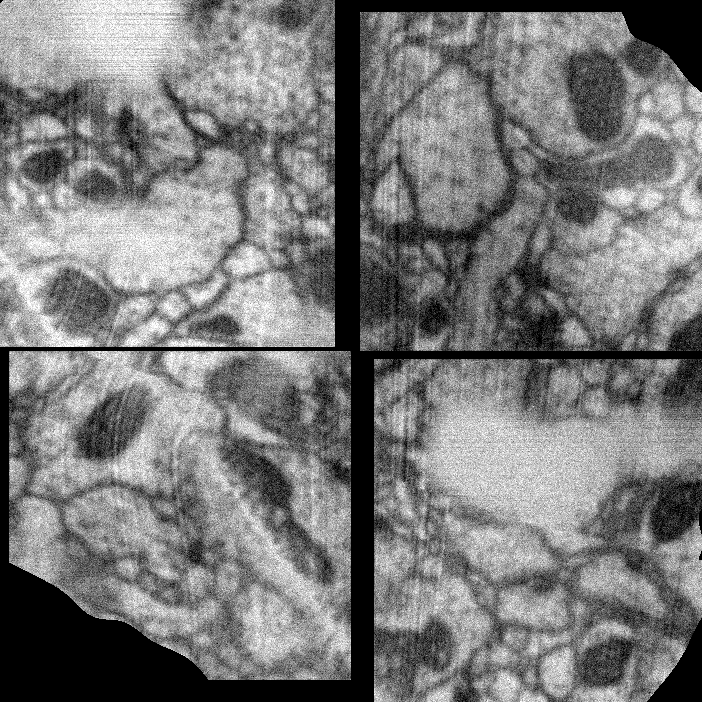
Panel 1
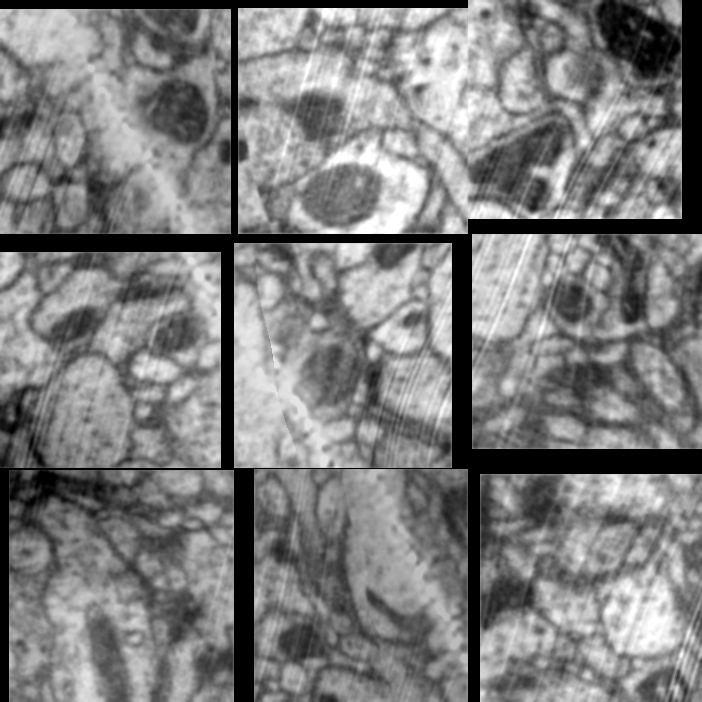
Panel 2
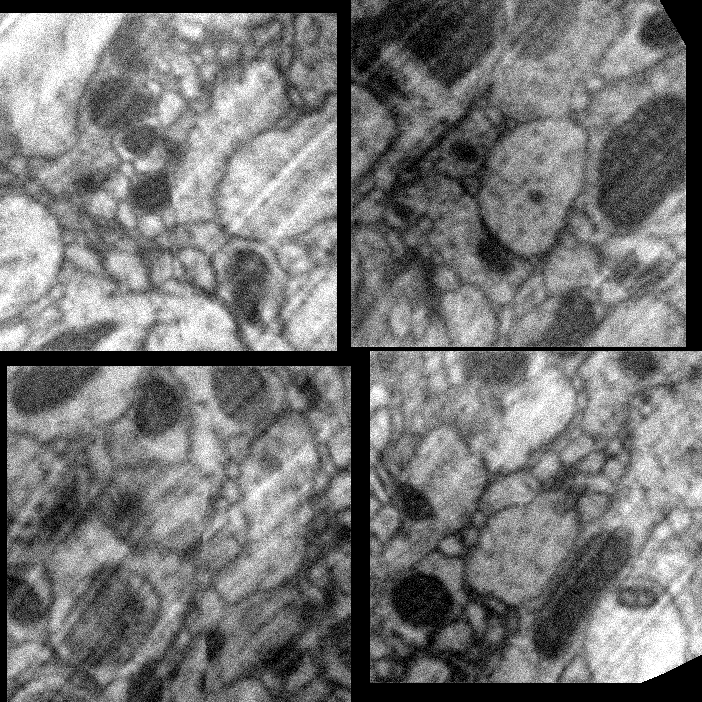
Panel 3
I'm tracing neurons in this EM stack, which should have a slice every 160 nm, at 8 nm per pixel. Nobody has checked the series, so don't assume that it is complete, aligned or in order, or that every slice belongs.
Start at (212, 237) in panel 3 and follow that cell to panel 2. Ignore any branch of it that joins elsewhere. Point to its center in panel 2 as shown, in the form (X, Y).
(276, 119)

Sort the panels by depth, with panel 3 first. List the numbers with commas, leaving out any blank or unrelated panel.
3, 1, 2

